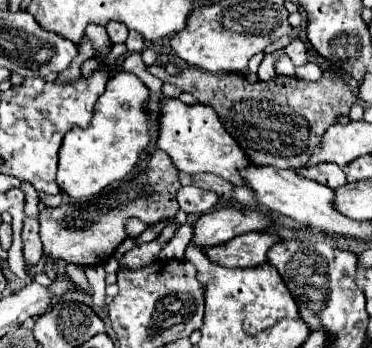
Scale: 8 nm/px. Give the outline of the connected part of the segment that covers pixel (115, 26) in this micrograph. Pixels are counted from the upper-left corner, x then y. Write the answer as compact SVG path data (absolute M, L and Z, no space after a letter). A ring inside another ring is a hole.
M110 21L110 23L106 25L106 31L108 31L108 37L110 37L112 43L124 43L126 37L128 37L126 25L122 25L122 23L118 23L118 21Z

